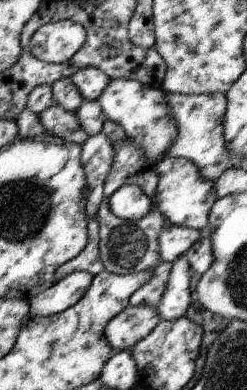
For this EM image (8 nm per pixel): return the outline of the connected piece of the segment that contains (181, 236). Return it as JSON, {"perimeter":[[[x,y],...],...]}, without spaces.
{"perimeter":[[[173,226],[173,228],[165,228],[159,234],[159,252],[161,252],[161,260],[163,262],[172,262],[177,260],[179,256],[186,254],[187,250],[197,244],[201,238],[201,230]]]}

